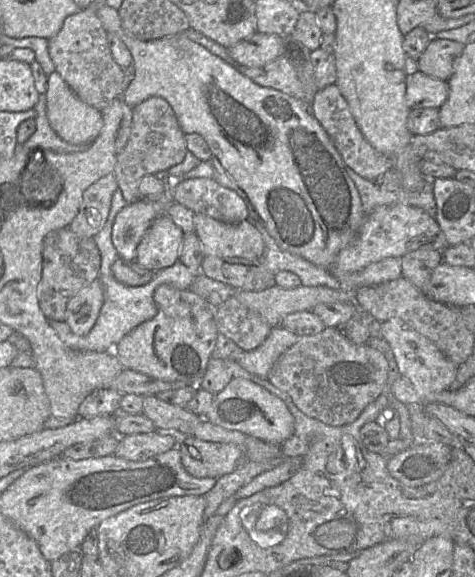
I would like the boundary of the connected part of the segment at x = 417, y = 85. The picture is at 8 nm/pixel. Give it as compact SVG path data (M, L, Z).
M416 72L407 75L405 104L412 110L417 108L439 108L447 99L447 81Z

